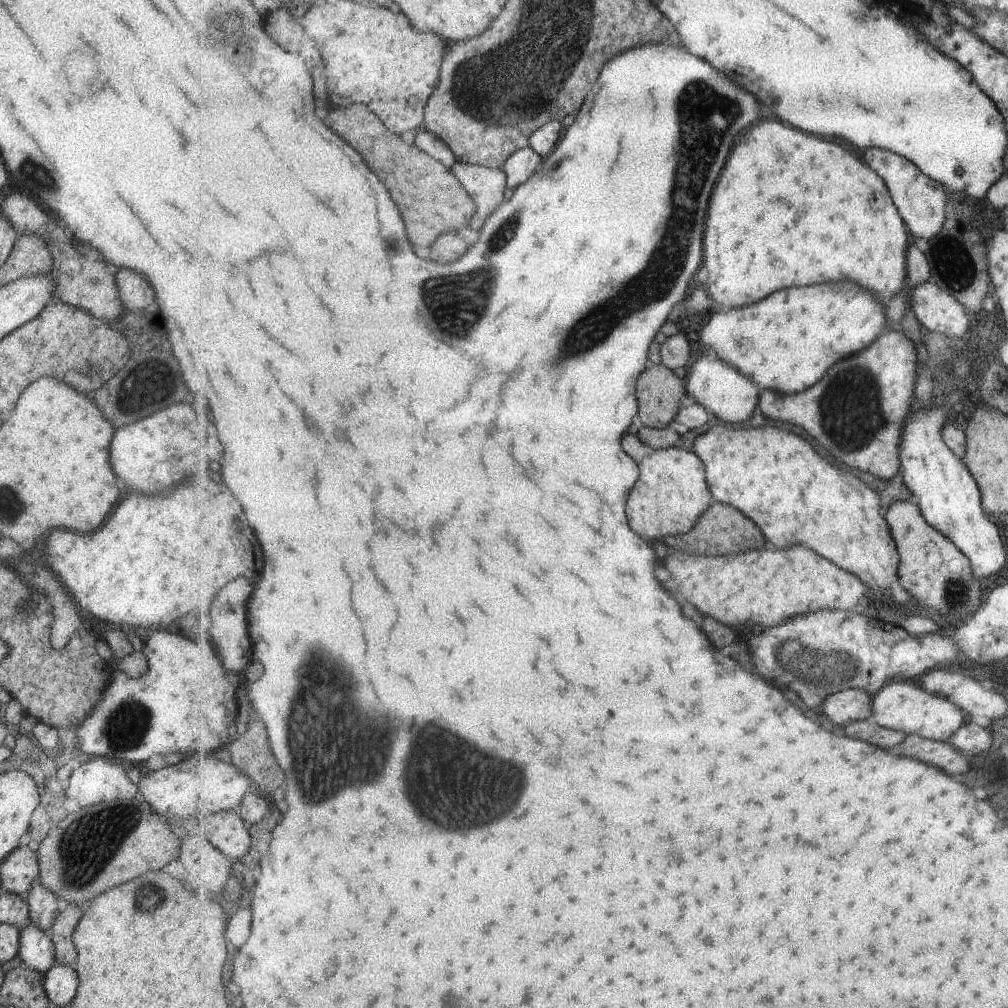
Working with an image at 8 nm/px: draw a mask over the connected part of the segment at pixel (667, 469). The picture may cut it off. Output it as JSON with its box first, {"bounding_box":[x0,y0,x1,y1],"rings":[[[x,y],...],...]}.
{"bounding_box":[623,433,715,540],"rings":[[[627,433],[623,448],[638,462],[641,478],[627,502],[631,528],[647,540],[663,540],[665,536],[690,533],[701,517],[715,504],[715,498],[706,481],[706,466],[692,450],[671,447],[654,449],[637,435]]]}

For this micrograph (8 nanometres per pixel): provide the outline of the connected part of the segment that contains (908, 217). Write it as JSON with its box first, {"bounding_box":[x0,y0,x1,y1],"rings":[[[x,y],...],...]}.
{"bounding_box":[863,148,947,240],"rings":[[[867,148],[863,156],[865,156],[865,164],[869,160],[871,168],[875,168],[875,172],[879,172],[879,176],[883,176],[883,180],[887,182],[895,206],[914,240],[917,238],[931,240],[935,234],[943,230],[947,194],[939,181],[931,178],[926,172],[921,172],[921,169],[913,162],[909,162],[907,158],[901,158],[883,148]]]}

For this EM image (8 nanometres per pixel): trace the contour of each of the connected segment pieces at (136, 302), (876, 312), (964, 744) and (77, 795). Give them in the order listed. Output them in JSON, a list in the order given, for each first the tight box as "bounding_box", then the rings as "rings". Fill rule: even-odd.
[{"bounding_box":[114,269,153,312],"rings":[[[118,269],[114,283],[124,312],[143,310],[147,304],[153,302],[153,290],[149,282],[145,278],[139,278],[129,269]]]},{"bounding_box":[701,281,885,395],"rings":[[[839,281],[779,290],[753,306],[716,312],[703,327],[701,341],[705,351],[715,352],[721,360],[745,376],[751,376],[751,380],[755,380],[754,383],[759,386],[761,392],[763,389],[769,389],[791,395],[805,392],[815,386],[839,360],[869,348],[883,332],[885,333],[885,324],[885,304],[874,293],[851,281]]]},{"bounding_box":[948,719,991,758],"rings":[[[969,719],[949,740],[948,743],[969,758],[985,752],[991,744],[985,722]]]},{"bounding_box":[64,757,137,807],"rings":[[[107,757],[87,758],[82,764],[73,765],[64,782],[65,794],[77,800],[80,807],[103,801],[130,799],[137,793],[121,766]]]}]

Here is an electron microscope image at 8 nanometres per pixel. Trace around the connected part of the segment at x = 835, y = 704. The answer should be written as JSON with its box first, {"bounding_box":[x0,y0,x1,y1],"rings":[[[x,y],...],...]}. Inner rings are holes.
{"bounding_box":[822,689,874,727],"rings":[[[847,689],[828,696],[823,703],[822,712],[841,727],[851,722],[871,720],[874,697],[863,689]]]}

